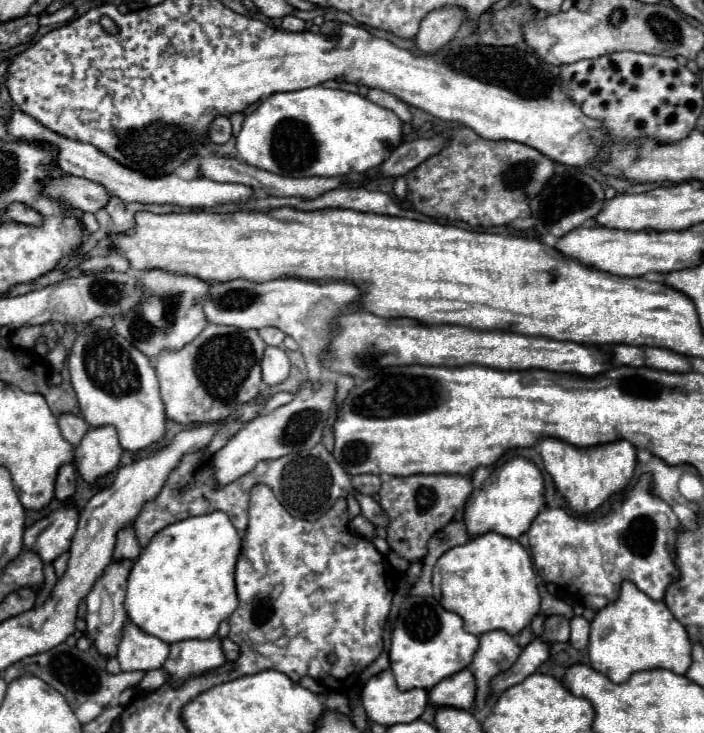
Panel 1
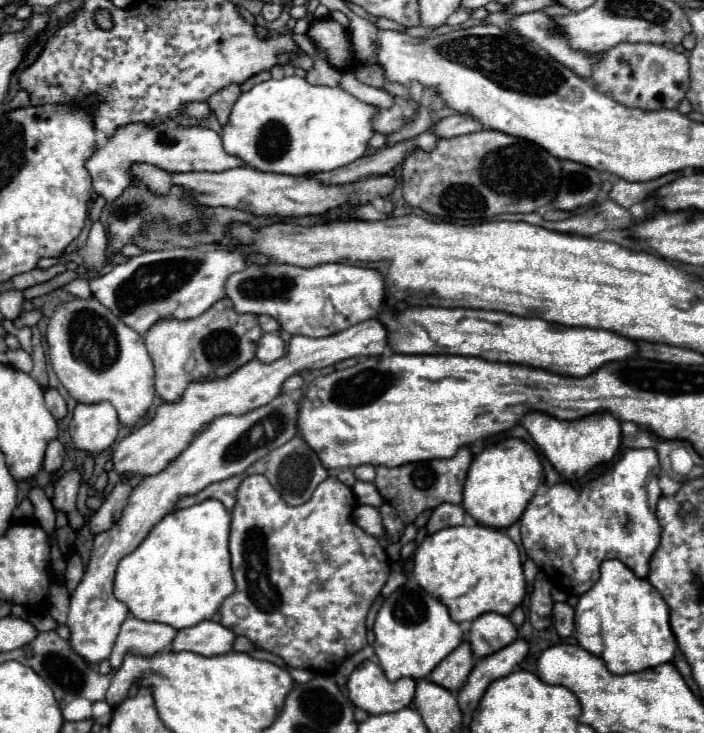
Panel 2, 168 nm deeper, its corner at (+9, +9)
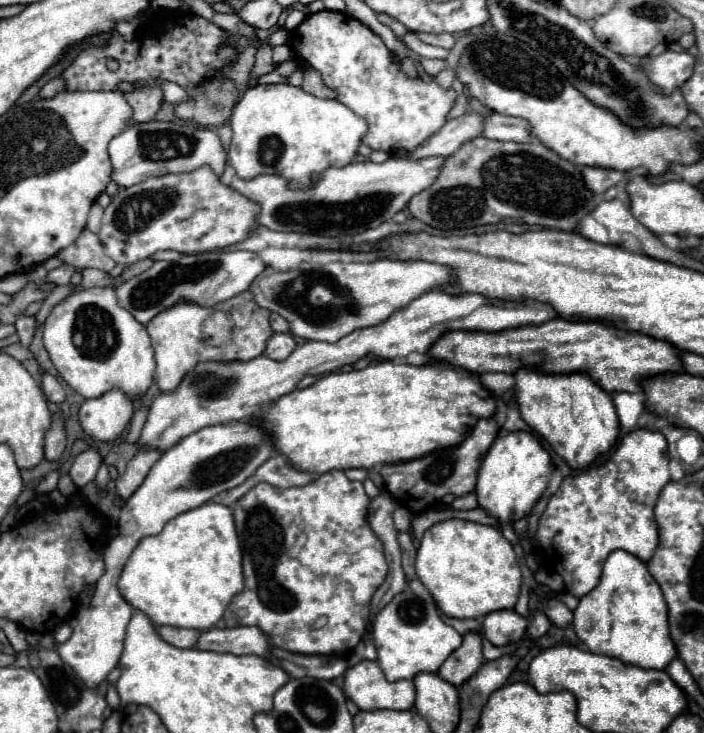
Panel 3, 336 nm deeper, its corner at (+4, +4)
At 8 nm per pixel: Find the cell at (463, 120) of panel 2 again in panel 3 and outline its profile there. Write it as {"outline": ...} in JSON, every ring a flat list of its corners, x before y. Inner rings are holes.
{"outline":[[496,113,486,115,482,137,498,139,498,141,520,141,520,143,532,141,528,123,524,123,522,119,512,119,512,117,504,117]]}

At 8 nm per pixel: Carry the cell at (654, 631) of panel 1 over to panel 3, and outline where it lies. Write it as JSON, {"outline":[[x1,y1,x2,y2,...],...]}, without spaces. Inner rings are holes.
{"outline":[[626,551,608,555,602,567,600,585,580,599,572,625,592,653,620,659,626,665,666,669,676,657,676,647,668,631,668,605,660,585,648,573,646,563]]}

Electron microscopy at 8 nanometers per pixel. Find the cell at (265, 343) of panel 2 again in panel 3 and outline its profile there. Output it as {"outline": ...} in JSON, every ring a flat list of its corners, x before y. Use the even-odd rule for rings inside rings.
{"outline":[[274,333,274,335,270,337,264,353,266,353,270,359,282,361,282,359,286,359,286,357,294,351,294,347,296,347,296,341,294,341,294,337,292,337,290,333]]}

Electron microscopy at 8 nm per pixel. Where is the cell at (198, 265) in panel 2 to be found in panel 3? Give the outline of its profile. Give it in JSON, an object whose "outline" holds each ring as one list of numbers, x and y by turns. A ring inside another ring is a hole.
{"outline":[[208,251,182,255,178,261,156,261,148,271,120,283,114,291,118,305,134,315,142,325,152,321,160,311,174,307,180,301,190,301,202,307,228,301,234,295,246,291,250,283,264,271,264,263,250,251]]}

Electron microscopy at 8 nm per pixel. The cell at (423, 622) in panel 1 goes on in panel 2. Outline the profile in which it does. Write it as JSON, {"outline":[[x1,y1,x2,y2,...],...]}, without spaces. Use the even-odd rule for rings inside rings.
{"outline":[[409,582,397,588,381,606,375,618,375,654,389,680,425,678,431,670,463,642,463,630,449,618,447,608,427,594,421,586]]}

